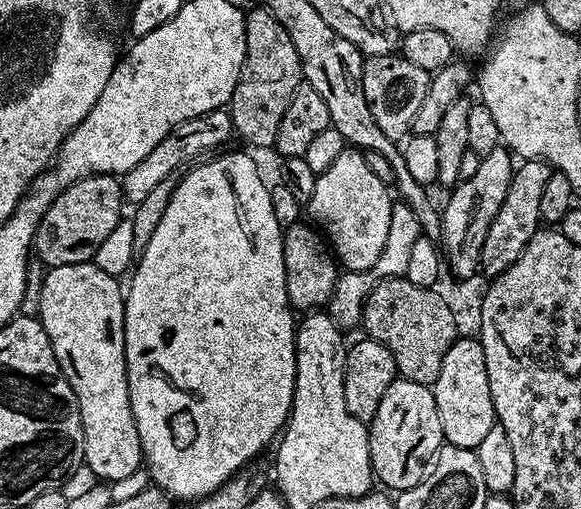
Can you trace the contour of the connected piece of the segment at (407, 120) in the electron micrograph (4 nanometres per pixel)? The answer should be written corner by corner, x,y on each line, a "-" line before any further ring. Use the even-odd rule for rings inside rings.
402,54
385,56
368,56
363,62
363,89
365,102
369,102
369,110
373,110
373,119
377,126
389,138
399,142
410,133
413,117
425,99
425,90
429,74
421,70
421,66
413,66

